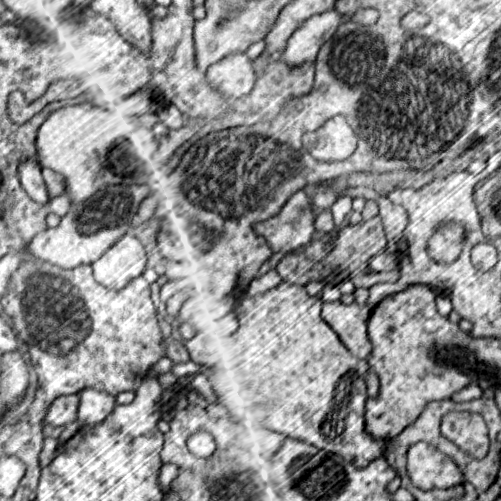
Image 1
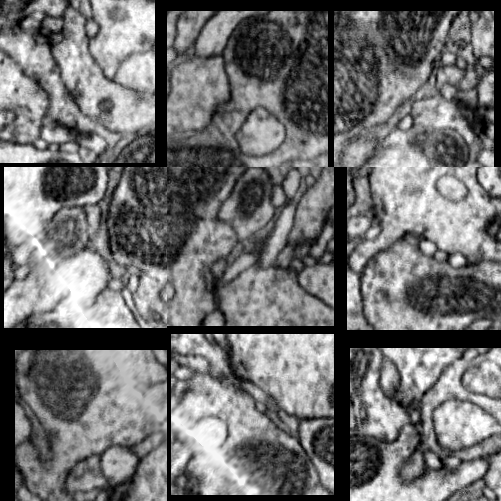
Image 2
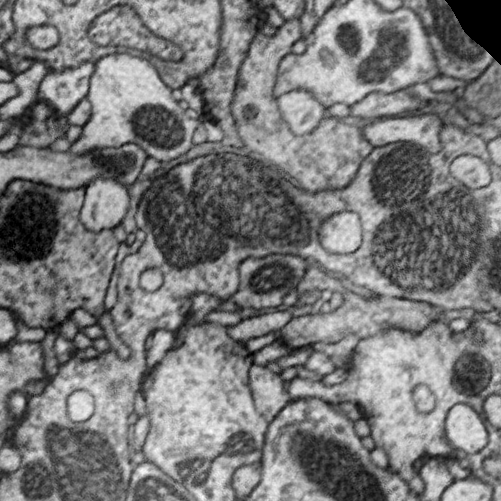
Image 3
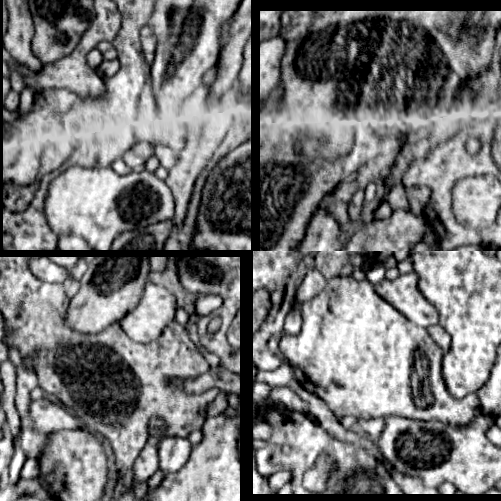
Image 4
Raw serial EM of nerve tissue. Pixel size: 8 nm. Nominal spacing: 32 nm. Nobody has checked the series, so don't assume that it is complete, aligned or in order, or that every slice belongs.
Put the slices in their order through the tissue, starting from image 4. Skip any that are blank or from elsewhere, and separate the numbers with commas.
4, 1, 2, 3

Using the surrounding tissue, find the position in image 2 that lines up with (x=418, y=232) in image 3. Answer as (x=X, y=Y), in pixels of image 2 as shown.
(x=317, y=78)

